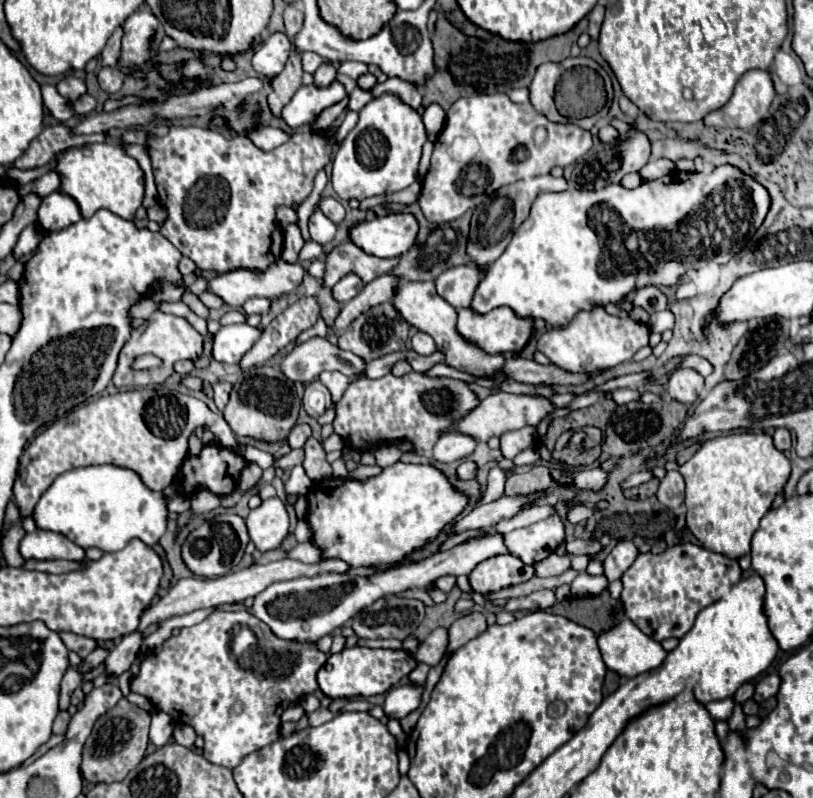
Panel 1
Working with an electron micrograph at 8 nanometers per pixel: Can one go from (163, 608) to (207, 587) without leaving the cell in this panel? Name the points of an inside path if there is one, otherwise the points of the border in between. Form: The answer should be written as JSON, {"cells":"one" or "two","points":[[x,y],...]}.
{"cells":"one","points":[[187,601]]}

